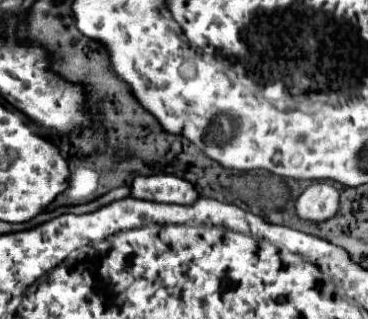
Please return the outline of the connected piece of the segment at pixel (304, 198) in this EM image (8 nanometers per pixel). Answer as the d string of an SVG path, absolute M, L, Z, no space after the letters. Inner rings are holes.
M313 182L297 200L295 214L307 222L325 222L337 214L339 192L329 182Z

